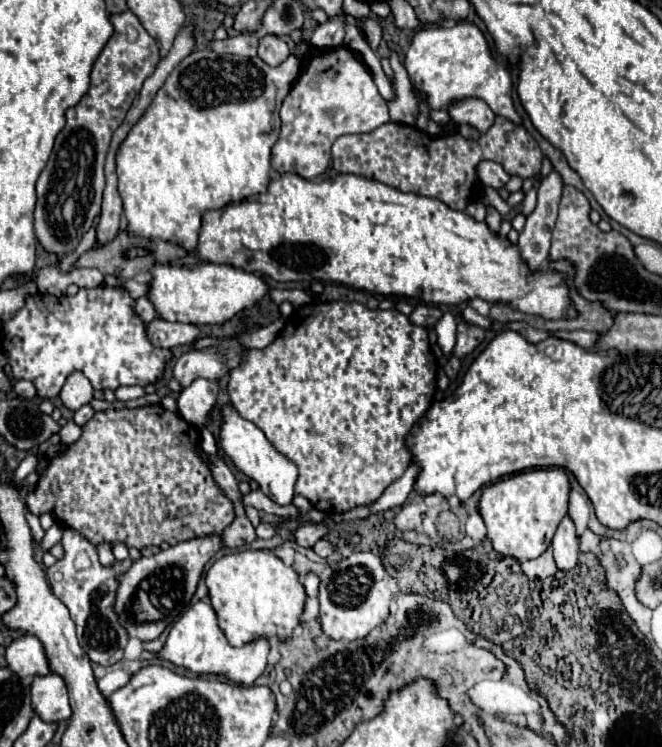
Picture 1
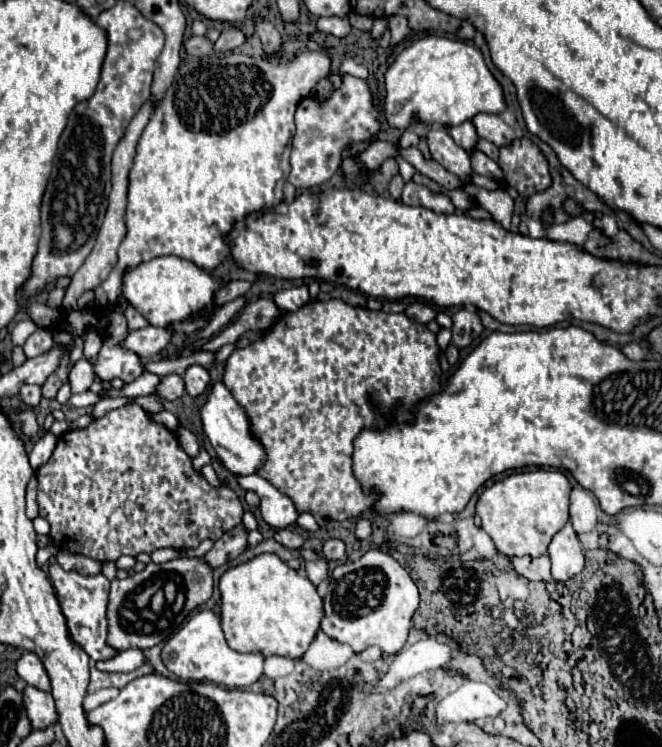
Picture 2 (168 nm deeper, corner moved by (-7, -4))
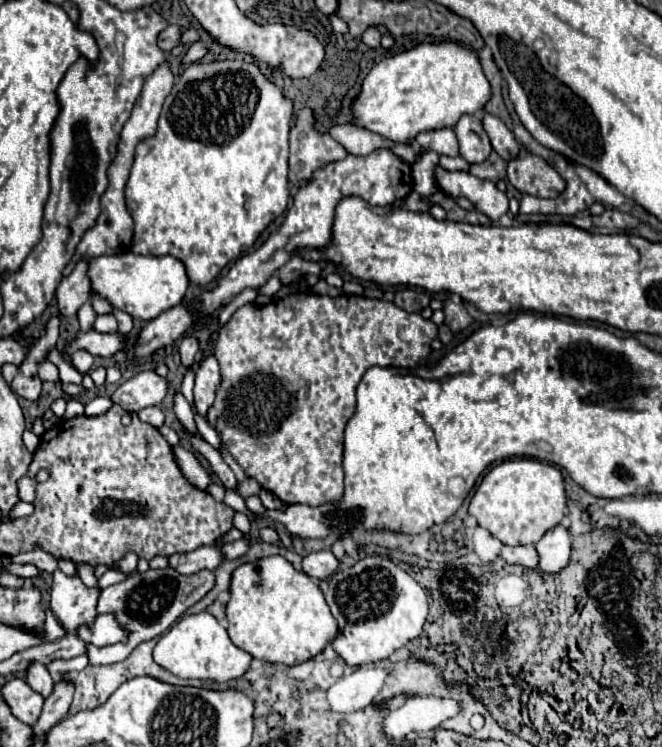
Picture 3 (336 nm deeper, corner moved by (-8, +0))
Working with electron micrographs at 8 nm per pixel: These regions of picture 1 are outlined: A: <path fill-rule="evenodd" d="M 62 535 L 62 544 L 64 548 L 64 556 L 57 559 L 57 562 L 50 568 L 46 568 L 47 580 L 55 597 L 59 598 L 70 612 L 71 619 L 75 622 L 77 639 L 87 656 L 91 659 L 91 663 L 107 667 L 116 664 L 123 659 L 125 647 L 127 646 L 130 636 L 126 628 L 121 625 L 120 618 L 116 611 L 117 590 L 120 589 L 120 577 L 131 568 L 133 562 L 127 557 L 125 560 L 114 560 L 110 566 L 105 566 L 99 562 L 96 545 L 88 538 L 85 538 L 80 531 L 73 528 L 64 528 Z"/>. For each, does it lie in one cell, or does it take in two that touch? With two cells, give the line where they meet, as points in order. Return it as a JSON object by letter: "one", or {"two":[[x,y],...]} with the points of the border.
{"A":"one"}

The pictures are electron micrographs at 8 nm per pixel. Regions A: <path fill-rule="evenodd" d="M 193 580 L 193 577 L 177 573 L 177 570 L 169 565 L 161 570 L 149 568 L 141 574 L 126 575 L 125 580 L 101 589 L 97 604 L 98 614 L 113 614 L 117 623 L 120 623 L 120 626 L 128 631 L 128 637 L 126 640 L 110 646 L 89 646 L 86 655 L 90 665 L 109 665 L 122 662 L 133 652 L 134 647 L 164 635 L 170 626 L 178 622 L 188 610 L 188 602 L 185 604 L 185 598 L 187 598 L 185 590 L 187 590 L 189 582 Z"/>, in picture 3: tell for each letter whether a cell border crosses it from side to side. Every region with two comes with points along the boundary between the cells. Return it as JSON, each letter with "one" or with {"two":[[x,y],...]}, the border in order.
{"A":"one"}

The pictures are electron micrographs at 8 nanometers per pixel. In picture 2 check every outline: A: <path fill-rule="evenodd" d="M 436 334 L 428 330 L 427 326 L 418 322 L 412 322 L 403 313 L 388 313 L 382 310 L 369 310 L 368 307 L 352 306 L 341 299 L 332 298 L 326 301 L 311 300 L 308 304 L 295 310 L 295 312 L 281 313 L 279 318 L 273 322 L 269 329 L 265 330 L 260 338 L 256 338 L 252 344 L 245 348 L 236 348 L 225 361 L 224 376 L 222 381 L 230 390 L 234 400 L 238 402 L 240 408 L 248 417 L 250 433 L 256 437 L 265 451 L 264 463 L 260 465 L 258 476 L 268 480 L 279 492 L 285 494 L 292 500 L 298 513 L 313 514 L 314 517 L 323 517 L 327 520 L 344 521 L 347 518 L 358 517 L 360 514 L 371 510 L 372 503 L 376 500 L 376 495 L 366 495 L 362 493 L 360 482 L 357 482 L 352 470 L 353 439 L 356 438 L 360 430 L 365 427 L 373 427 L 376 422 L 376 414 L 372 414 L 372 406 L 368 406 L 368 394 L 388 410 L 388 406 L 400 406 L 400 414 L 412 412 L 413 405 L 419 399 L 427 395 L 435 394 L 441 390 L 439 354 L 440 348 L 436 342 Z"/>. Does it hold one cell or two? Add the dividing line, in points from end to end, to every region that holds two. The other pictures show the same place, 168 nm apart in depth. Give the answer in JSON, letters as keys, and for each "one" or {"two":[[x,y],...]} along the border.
{"A":"one"}

